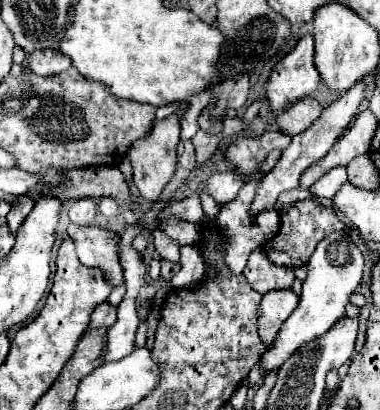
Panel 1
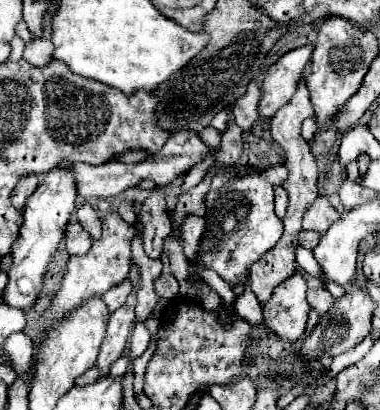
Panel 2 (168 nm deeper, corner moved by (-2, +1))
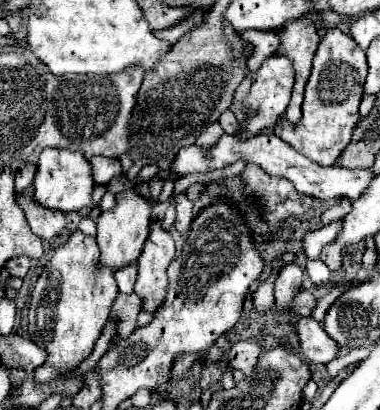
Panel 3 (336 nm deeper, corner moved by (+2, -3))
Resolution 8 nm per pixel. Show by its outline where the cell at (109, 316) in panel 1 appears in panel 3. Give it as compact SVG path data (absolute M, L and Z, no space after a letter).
M136 264L120 268L114 274L114 278L116 278L116 284L118 284L118 292L120 294L130 294L132 288L134 288L134 282L136 282Z

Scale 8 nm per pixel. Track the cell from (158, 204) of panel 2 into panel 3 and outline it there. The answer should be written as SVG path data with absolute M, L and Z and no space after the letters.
M158 220L150 222L150 234L138 258L138 280L134 292L142 300L142 310L156 312L166 300L168 276L166 270L174 260L174 240Z

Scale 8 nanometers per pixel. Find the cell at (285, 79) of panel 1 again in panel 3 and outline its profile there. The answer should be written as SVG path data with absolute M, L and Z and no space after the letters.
M270 56L268 60L264 60L260 70L252 74L252 88L250 94L246 96L246 106L250 106L254 114L252 116L246 114L246 122L242 124L242 132L238 134L238 138L252 138L262 130L266 130L268 126L274 126L288 106L292 84L294 84L294 66L288 60L288 56Z

